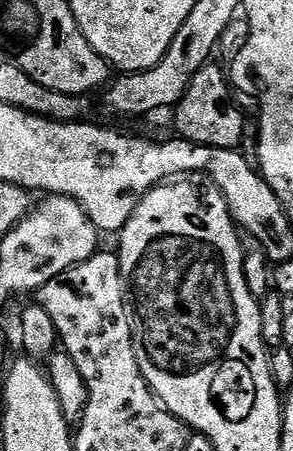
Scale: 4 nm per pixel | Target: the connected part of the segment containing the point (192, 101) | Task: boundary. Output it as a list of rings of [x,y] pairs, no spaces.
[[[216,65],[202,67],[193,77],[189,89],[183,94],[183,99],[178,107],[174,108],[175,127],[182,138],[200,143],[206,147],[229,147],[232,149],[240,146],[243,139],[243,115],[231,96],[231,87],[223,76],[223,71]]]

